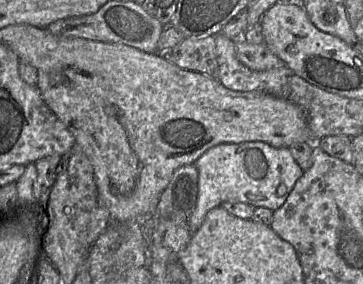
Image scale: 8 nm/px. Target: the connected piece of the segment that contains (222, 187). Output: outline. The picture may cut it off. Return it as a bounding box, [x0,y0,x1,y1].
[189,141,304,234]

